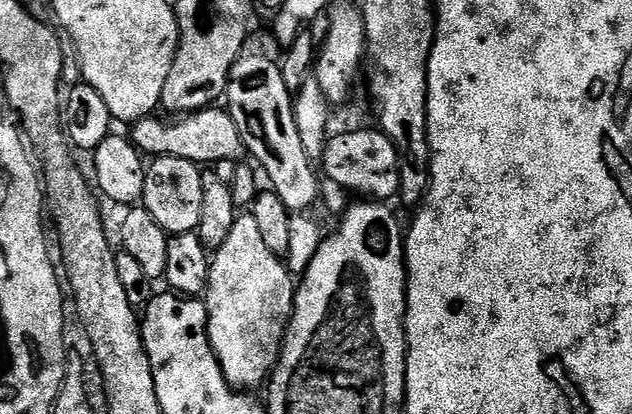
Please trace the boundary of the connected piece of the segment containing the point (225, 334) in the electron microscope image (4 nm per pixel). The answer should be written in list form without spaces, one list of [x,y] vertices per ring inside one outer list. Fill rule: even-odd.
[[[252,214],[237,217],[232,226],[232,234],[216,249],[210,261],[210,276],[206,280],[204,299],[208,310],[206,333],[210,336],[210,345],[222,368],[224,378],[235,390],[258,390],[267,383],[273,373],[278,357],[282,355],[282,344],[286,340],[286,329],[294,313],[295,277],[286,269],[283,257],[272,254],[264,238],[260,235],[260,226]]]

